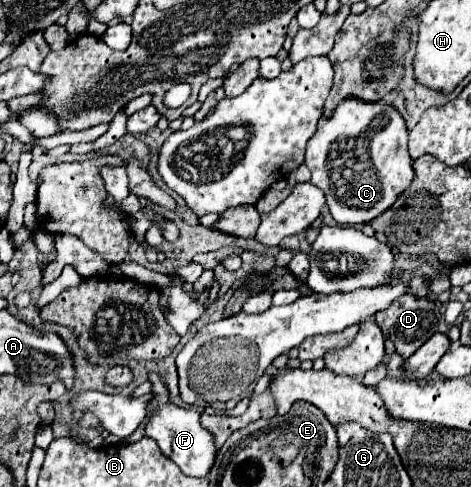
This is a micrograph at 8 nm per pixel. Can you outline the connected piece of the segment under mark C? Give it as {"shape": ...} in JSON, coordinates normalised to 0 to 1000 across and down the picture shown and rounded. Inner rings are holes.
{"shape":[[[730,201],[701,242],[684,238],[675,246],[675,267],[650,296],[650,329],[645,337],[662,353],[662,378],[671,378],[692,398],[692,419],[709,452],[726,464],[777,460],[807,444],[820,427],[837,419],[849,394],[858,394],[875,366],[879,349],[866,316],[866,263],[858,242],[832,218],[811,209],[760,209],[760,201]]]}

